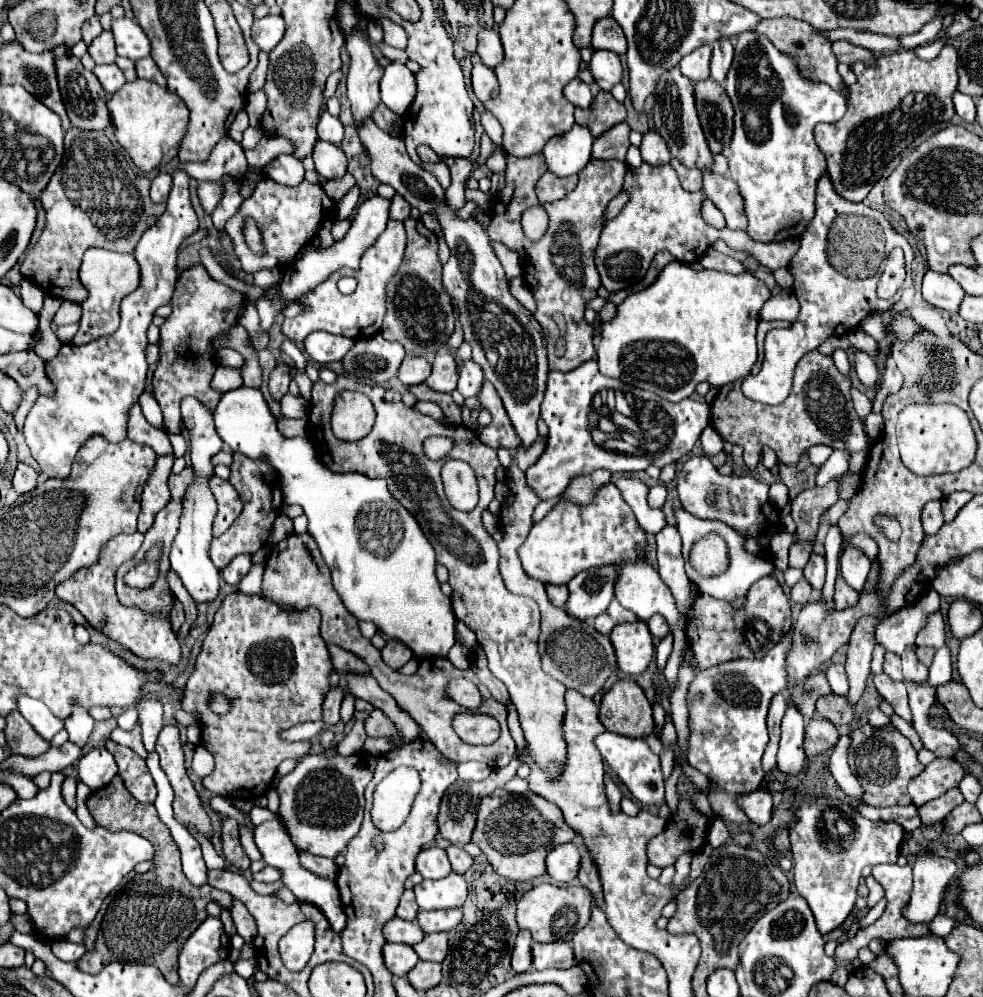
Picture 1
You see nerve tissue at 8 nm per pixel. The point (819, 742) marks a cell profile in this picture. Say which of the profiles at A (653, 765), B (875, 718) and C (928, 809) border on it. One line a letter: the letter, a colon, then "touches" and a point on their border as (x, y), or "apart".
A: apart
B: apart
C: apart

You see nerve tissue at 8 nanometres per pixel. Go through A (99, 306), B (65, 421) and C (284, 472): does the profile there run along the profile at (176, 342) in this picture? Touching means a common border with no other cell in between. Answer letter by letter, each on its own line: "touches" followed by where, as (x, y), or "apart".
A: apart
B: touches (174, 288)
C: touches (218, 402)

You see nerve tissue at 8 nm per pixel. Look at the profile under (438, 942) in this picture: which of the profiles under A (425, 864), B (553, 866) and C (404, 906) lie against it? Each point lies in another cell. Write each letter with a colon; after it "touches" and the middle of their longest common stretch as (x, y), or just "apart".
A: apart
B: apart
C: apart

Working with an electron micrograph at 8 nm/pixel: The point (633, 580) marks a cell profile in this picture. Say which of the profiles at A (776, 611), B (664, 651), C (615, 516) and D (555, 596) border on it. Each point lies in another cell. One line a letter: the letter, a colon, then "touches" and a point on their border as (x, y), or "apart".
A: touches (686, 635)
B: touches (671, 650)
C: touches (632, 563)
D: apart

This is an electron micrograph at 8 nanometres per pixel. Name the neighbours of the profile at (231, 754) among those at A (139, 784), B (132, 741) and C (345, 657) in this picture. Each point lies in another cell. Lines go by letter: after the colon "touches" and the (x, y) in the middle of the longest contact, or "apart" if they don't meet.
A: apart
B: apart
C: touches (329, 655)

